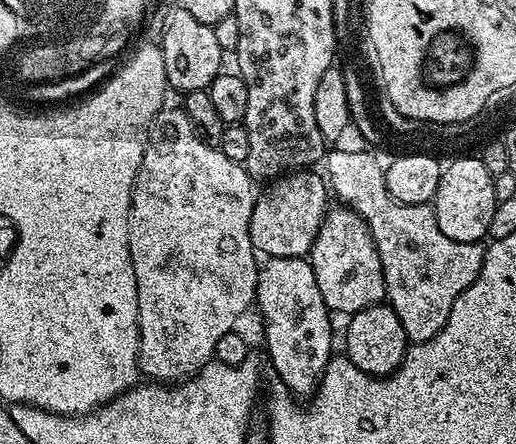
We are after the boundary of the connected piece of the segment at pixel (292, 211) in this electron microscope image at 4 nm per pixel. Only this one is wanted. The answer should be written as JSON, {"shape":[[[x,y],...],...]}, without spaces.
{"shape":[[[309,169],[286,174],[271,182],[265,188],[267,190],[257,196],[254,202],[252,219],[249,221],[249,237],[255,252],[259,254],[264,253],[262,255],[267,258],[296,258],[309,254],[310,249],[318,238],[319,229],[322,226],[329,204],[327,201],[328,199],[330,200],[330,193],[325,178],[323,176],[321,178],[314,172],[316,171]]]}

